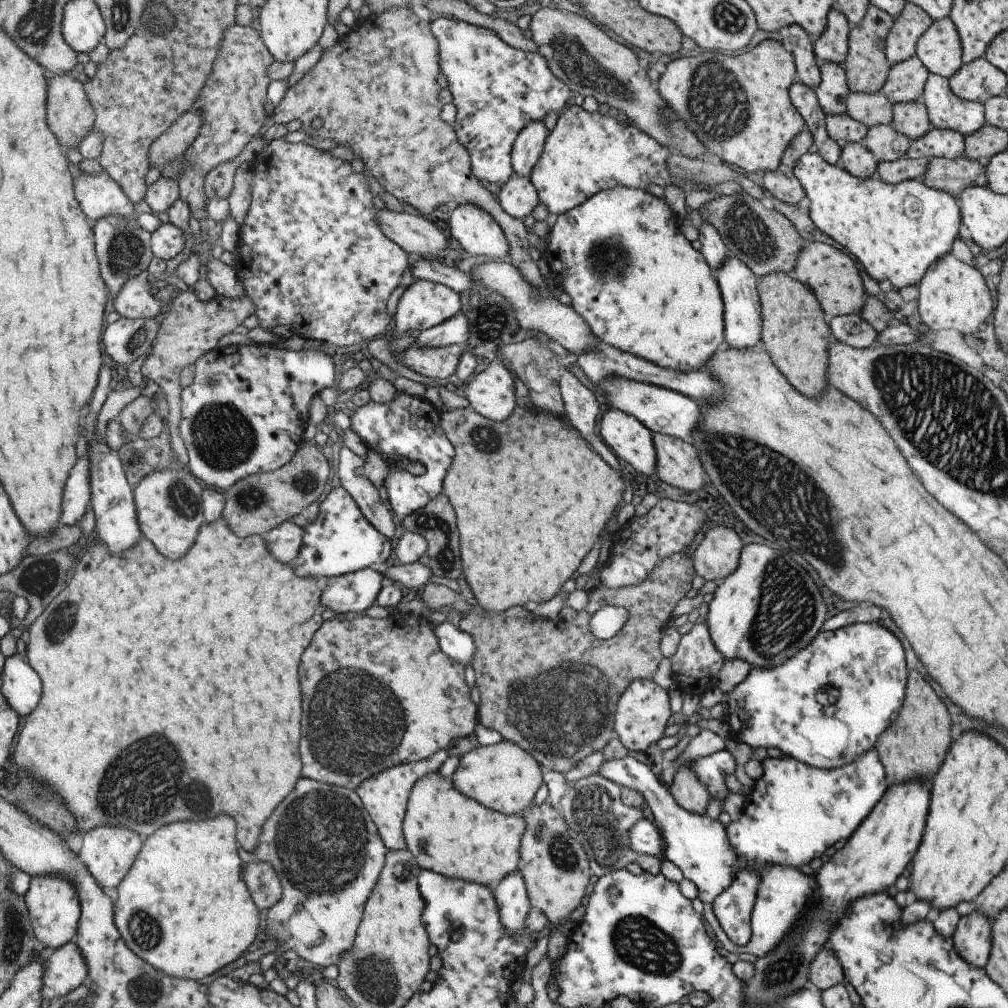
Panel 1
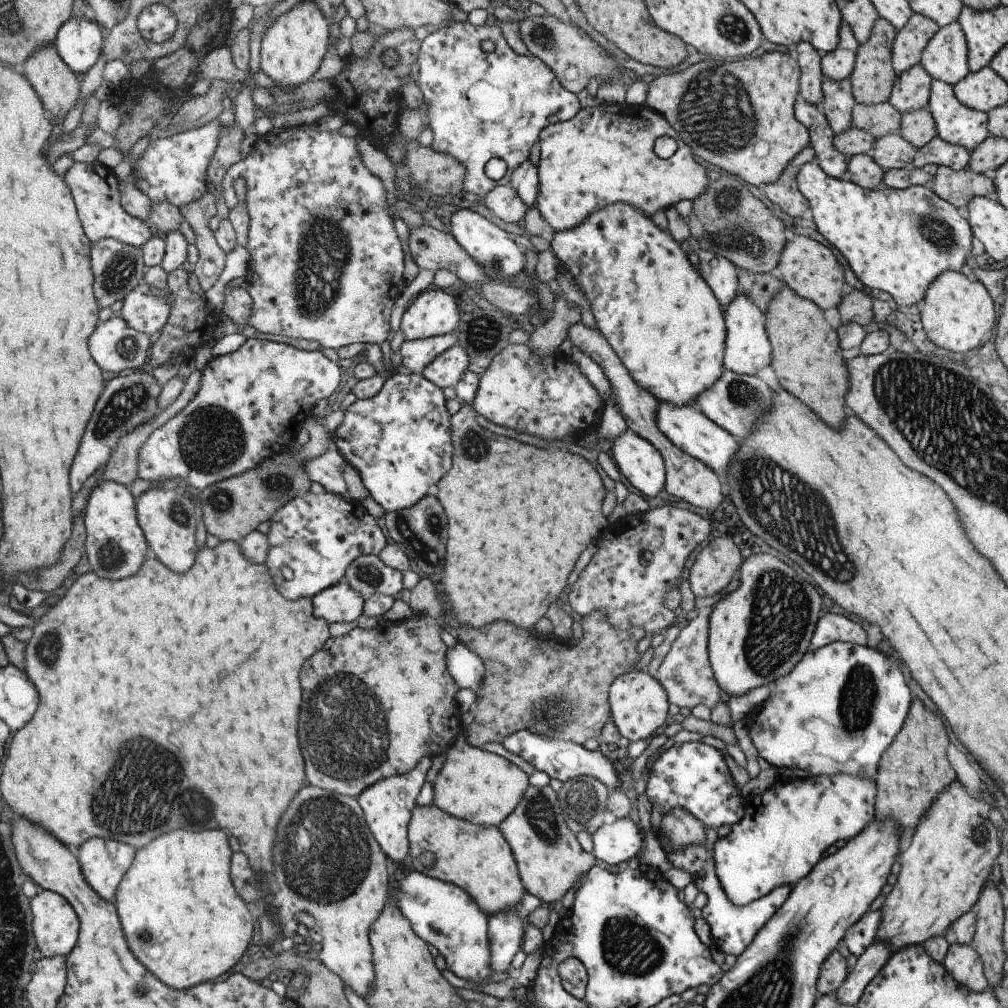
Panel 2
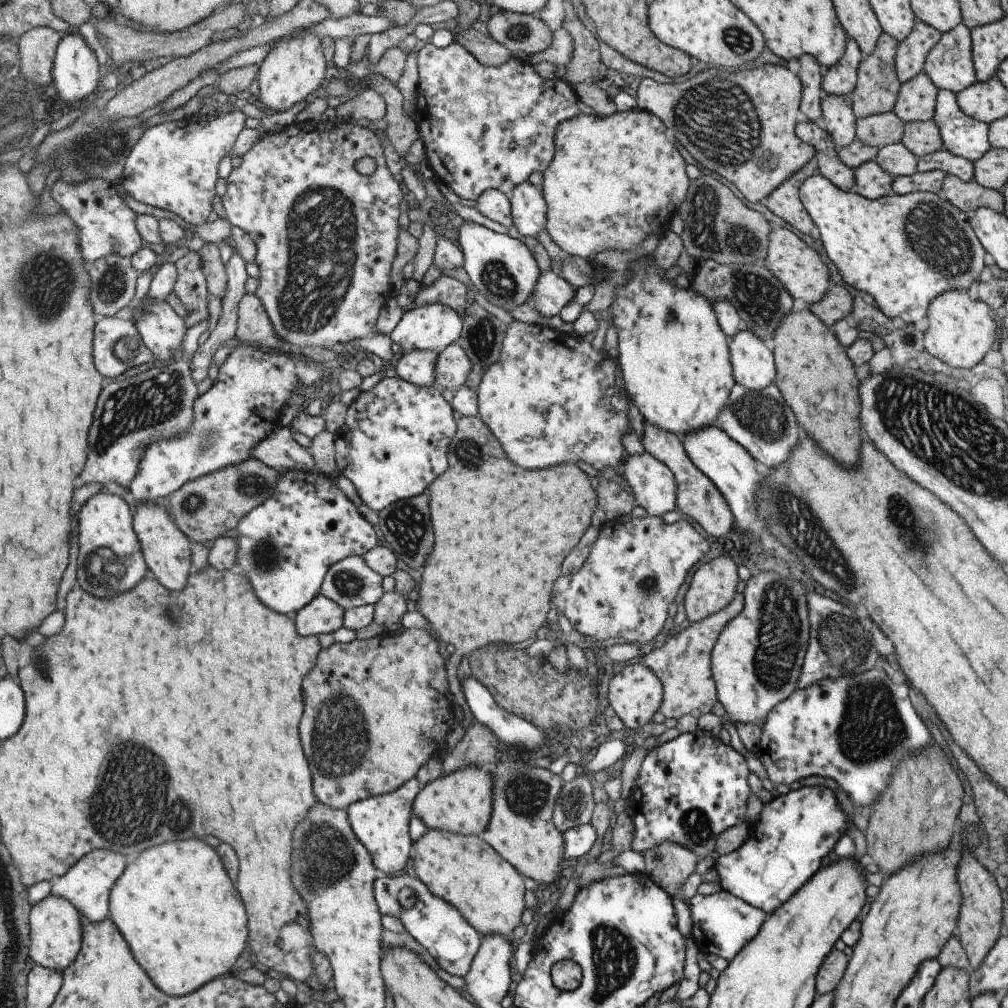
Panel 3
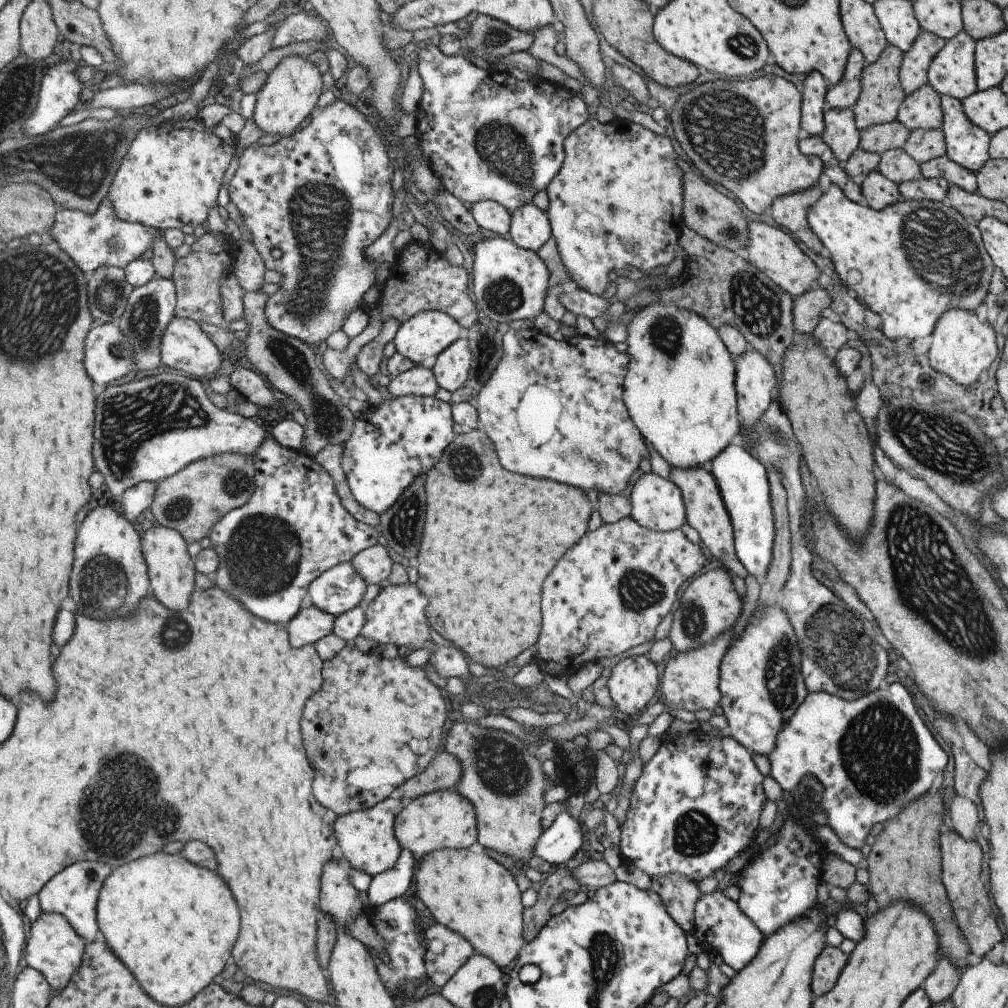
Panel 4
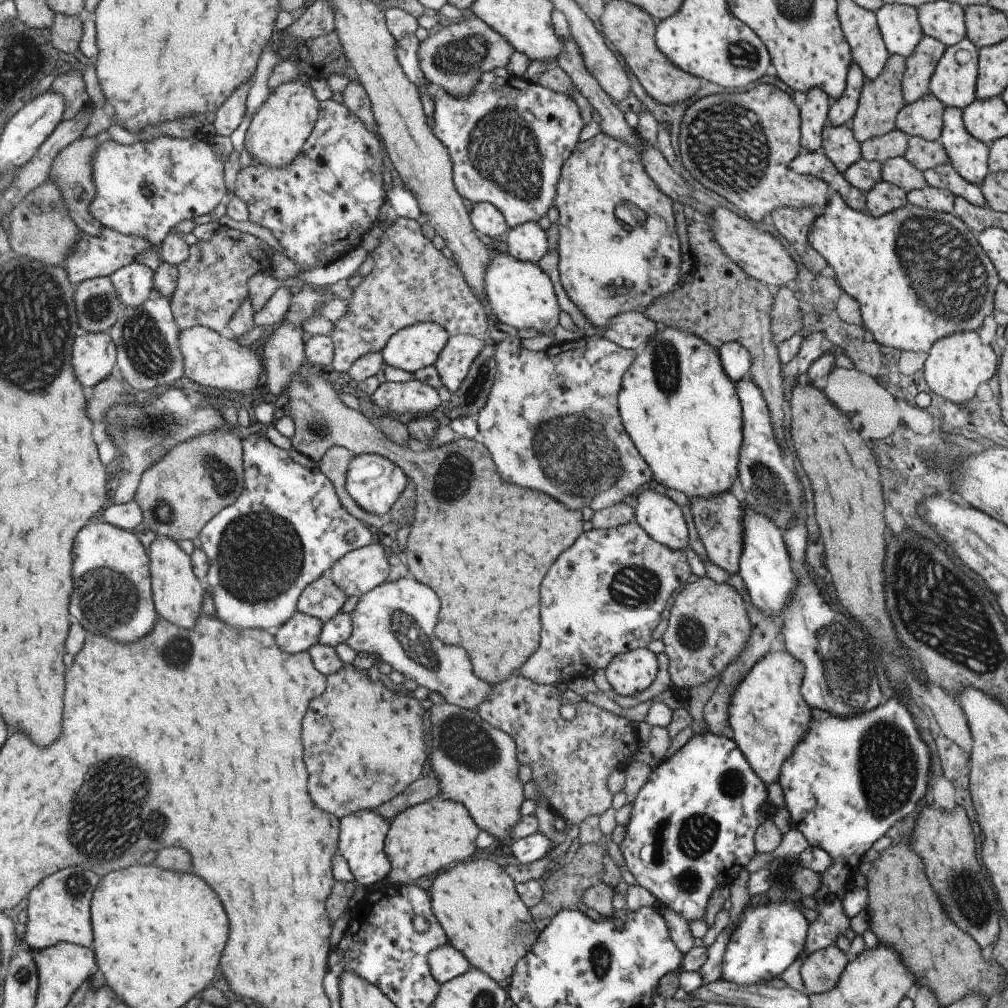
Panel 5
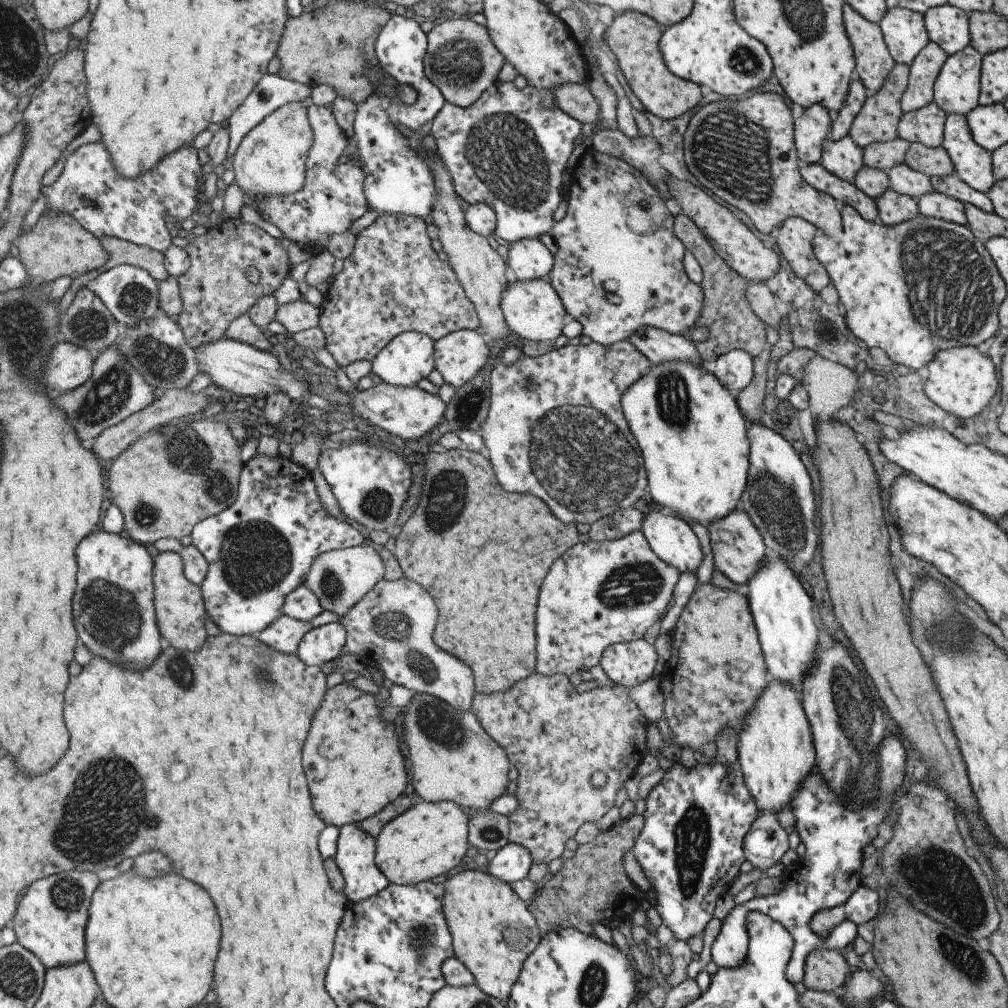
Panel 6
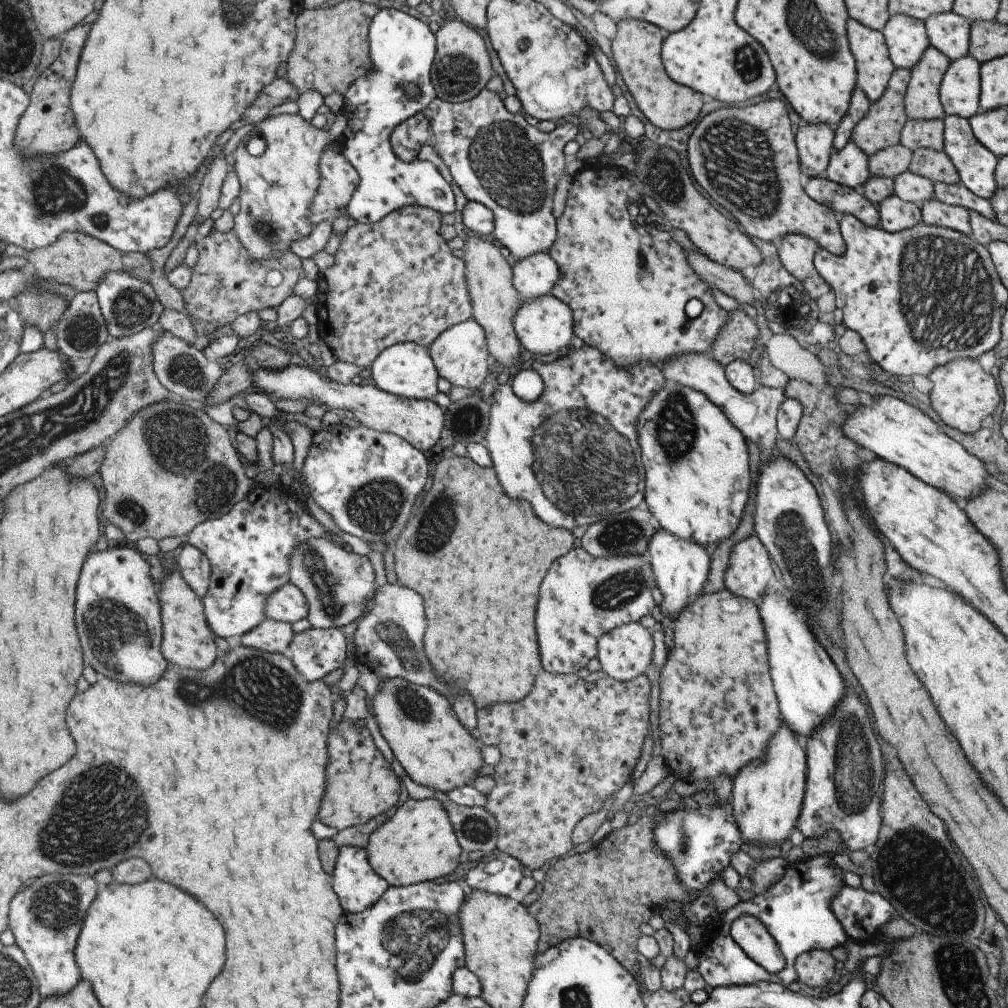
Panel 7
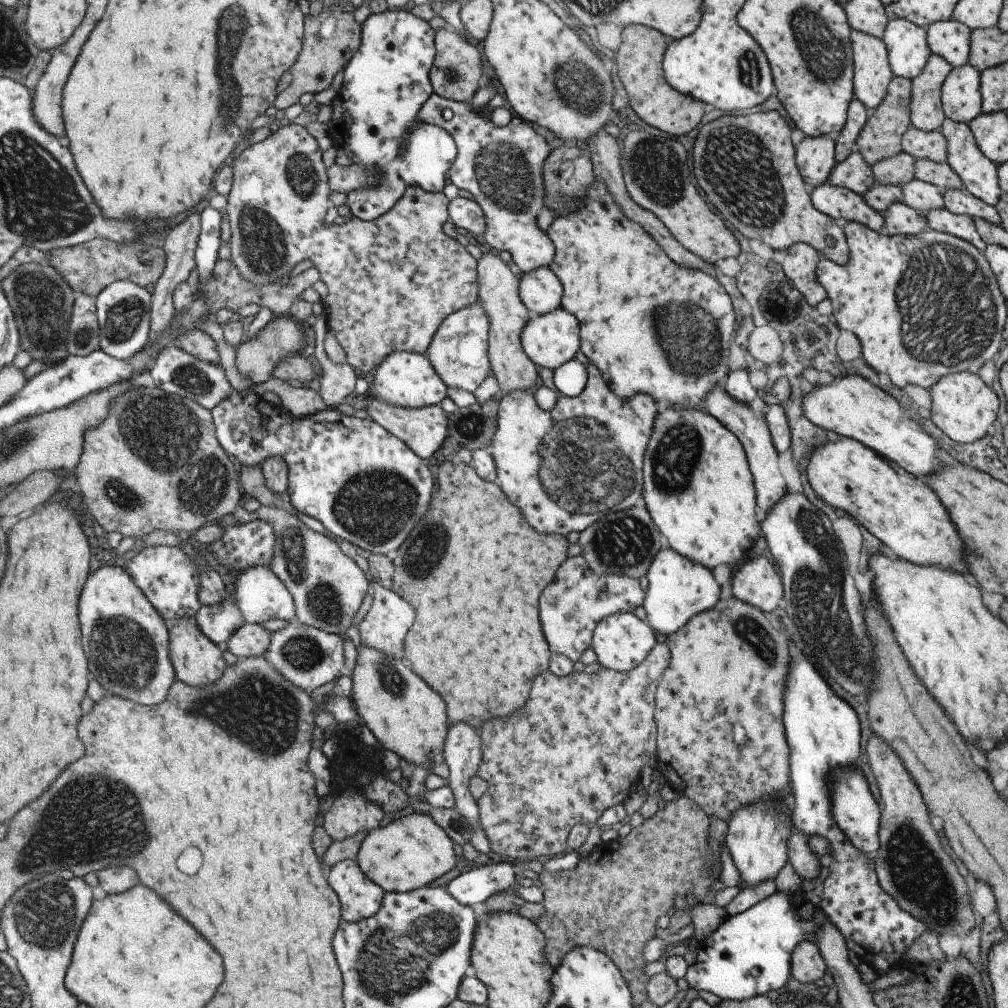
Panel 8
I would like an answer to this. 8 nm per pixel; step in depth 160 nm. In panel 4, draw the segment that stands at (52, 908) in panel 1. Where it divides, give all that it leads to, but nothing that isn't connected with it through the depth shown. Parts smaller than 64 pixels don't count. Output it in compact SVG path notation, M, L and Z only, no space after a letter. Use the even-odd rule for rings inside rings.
M42 912L41 916L31 925L24 957L27 966L33 967L47 977L53 992L57 994L62 991L62 988L69 986L81 968L86 954L86 944L86 940L72 927L67 917Z

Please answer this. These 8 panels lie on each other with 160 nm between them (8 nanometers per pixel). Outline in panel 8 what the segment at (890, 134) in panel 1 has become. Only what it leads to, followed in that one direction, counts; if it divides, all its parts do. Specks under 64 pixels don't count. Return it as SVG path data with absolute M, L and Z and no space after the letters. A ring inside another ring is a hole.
M913 178L899 188L901 189L900 202L920 213L925 214L928 210L944 206L941 190L931 183Z

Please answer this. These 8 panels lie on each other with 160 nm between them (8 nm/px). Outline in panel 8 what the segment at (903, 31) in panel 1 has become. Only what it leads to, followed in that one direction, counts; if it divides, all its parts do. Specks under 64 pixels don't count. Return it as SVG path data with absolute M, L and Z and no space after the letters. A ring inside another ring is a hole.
M930 53L923 70L910 80L910 126L922 131L940 128L944 119L940 86L952 69L943 58Z

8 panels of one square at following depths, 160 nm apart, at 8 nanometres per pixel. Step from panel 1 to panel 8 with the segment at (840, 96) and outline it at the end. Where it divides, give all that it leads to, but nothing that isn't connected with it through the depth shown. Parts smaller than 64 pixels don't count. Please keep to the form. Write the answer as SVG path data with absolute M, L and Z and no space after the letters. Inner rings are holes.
M857 150L849 153L845 160L833 165L826 182L836 187L852 190L860 195L875 183L870 166Z

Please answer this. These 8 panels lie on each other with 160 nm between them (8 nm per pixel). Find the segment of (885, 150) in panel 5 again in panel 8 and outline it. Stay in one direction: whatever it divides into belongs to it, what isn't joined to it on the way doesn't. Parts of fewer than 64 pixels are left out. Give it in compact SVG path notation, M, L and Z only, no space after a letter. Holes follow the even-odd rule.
M901 150L897 155L873 163L870 169L875 183L901 186L914 178L914 158Z

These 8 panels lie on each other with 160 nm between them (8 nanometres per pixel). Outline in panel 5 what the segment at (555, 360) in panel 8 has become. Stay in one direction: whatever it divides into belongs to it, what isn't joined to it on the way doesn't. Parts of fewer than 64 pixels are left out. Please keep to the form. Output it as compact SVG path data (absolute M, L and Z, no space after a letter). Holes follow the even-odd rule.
M496 253L490 259L489 264L484 268L482 276L482 294L491 308L494 320L503 325L513 326L516 330L521 328L533 328L536 334L552 334L553 327L557 325L557 298L553 286L547 274L542 271L537 263L514 259L509 253Z

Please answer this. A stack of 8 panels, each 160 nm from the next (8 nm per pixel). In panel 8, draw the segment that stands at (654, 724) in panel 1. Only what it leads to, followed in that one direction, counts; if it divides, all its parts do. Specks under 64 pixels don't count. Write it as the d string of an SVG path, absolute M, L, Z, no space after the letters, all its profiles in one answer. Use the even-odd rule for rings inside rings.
M631 612L613 613L602 618L593 629L590 648L595 653L601 667L614 671L627 672L641 664L658 640L652 628Z

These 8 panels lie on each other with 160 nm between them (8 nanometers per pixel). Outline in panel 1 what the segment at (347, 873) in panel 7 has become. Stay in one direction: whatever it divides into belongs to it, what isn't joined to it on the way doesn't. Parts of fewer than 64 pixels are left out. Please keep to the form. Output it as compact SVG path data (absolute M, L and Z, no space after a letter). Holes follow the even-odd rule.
M443 749L428 756L425 760L403 763L402 765L386 768L381 772L376 772L375 775L370 776L354 788L355 794L358 794L359 800L361 800L373 824L375 824L379 838L381 838L381 842L383 842L387 850L406 848L402 833L402 822L411 787L413 787L414 782L417 779L421 779L424 774L439 768L448 756L448 749Z

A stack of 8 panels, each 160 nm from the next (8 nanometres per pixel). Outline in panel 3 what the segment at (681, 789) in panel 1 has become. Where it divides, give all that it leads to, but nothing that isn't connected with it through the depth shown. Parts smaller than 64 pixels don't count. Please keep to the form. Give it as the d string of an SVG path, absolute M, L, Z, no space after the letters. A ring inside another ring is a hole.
M661 843L645 852L645 873L651 882L659 885L668 895L680 894L679 888L693 872L699 858L691 849L677 843Z

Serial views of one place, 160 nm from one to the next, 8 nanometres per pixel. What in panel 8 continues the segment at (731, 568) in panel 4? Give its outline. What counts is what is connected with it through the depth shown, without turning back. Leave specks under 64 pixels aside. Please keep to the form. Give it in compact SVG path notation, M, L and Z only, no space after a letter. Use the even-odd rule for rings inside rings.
M762 554L754 556L750 559L745 559L740 566L734 568L735 574L732 575L730 588L732 596L737 600L755 606L763 612L769 612L777 606L782 592L782 580L780 576L775 573L773 566L767 561L767 558Z

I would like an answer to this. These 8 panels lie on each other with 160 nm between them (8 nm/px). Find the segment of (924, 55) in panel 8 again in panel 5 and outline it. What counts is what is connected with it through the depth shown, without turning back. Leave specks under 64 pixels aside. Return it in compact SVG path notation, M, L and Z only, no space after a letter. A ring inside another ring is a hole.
M887 3L882 4L874 13L887 52L906 59L923 36L916 8Z

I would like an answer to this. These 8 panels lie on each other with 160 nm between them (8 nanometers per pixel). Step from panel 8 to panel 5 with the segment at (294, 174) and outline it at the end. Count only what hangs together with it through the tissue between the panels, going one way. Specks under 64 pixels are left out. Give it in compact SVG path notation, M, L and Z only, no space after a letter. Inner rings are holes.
M298 79L284 82L275 87L264 103L252 114L244 136L244 148L253 156L258 165L285 167L301 152L306 138L318 117L318 101L308 84ZM399 217L395 223L383 232L379 245L368 253L375 261L373 271L363 277L359 286L353 288L351 298L347 300L347 313L341 320L333 323L329 338L333 343L331 366L339 373L345 373L348 366L367 353L379 353L387 340L399 329L419 321L431 321L443 327L449 335L471 335L481 338L487 327L486 314L481 302L472 293L456 264L441 255L431 241L419 230L420 225L414 219Z

